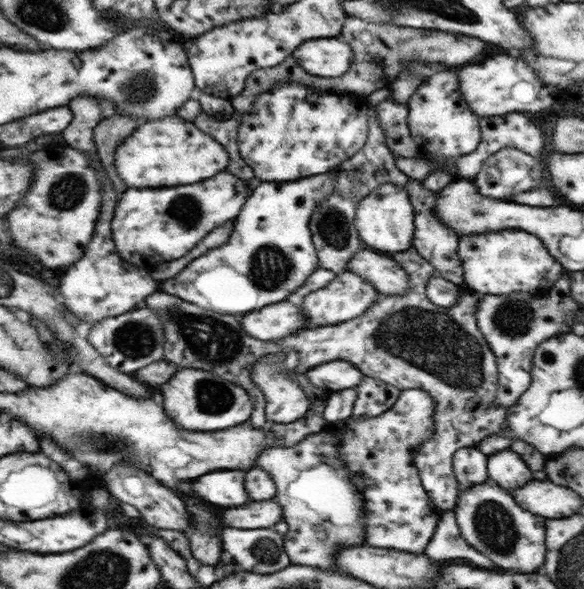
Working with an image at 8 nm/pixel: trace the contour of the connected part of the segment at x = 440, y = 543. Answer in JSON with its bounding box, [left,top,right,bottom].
[424,511,504,572]

